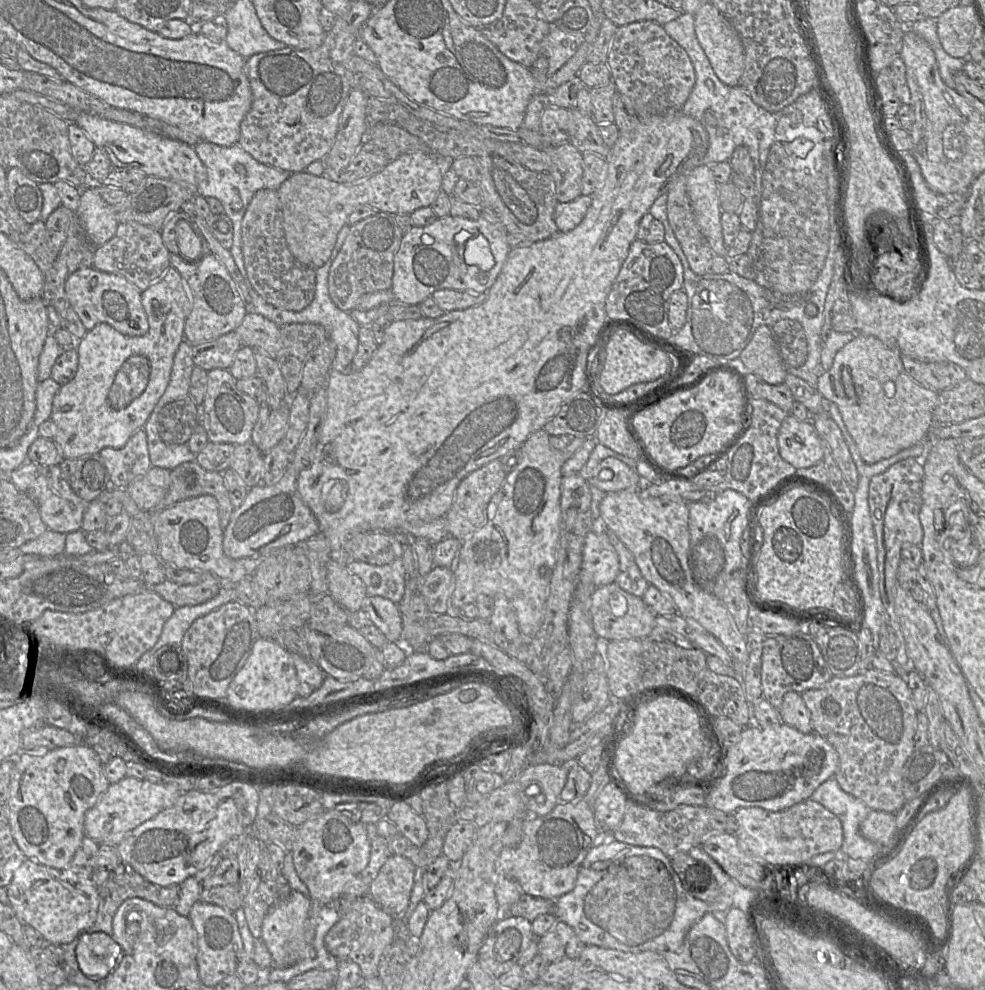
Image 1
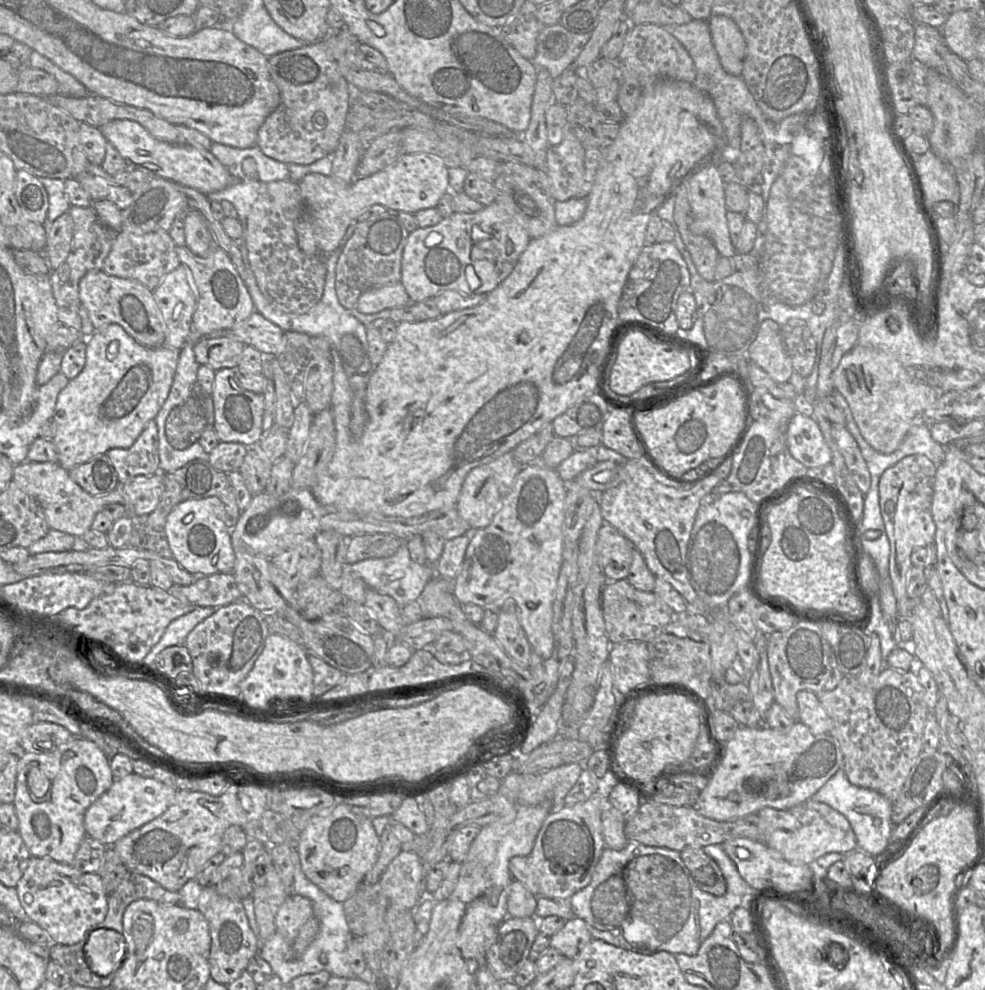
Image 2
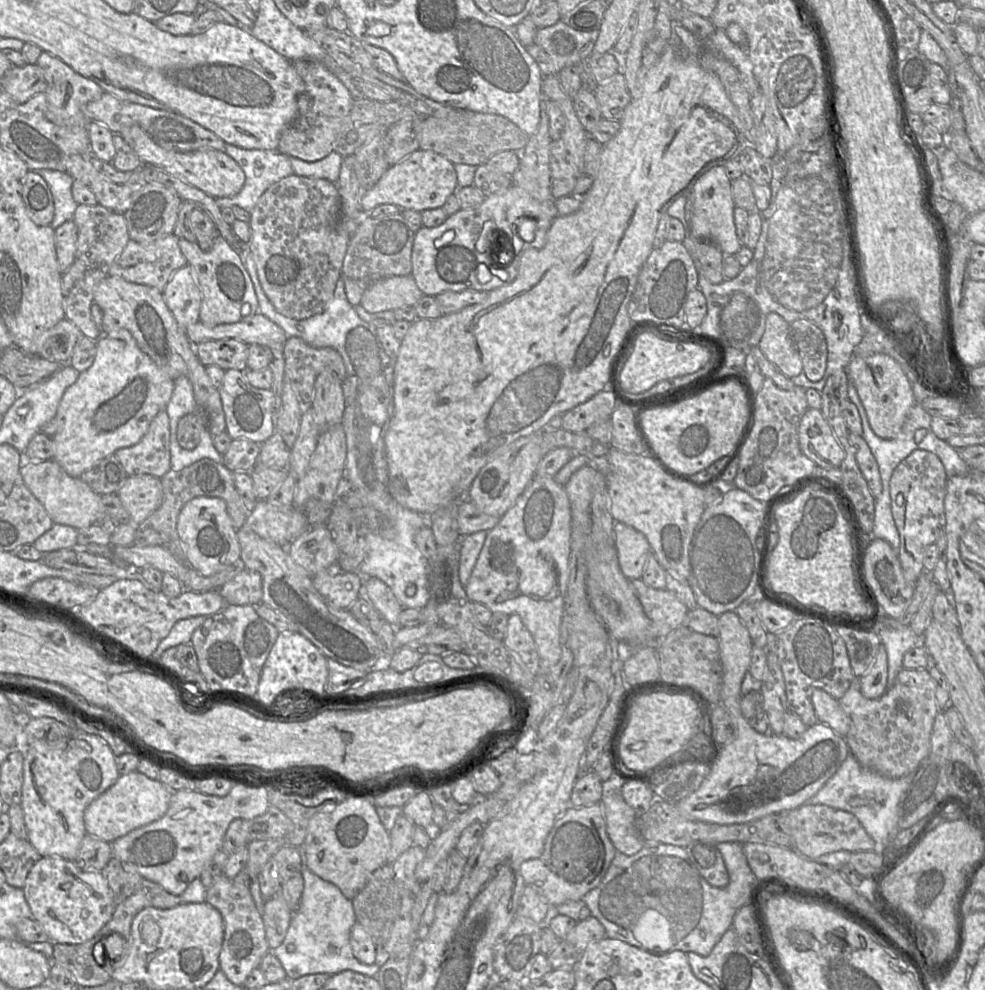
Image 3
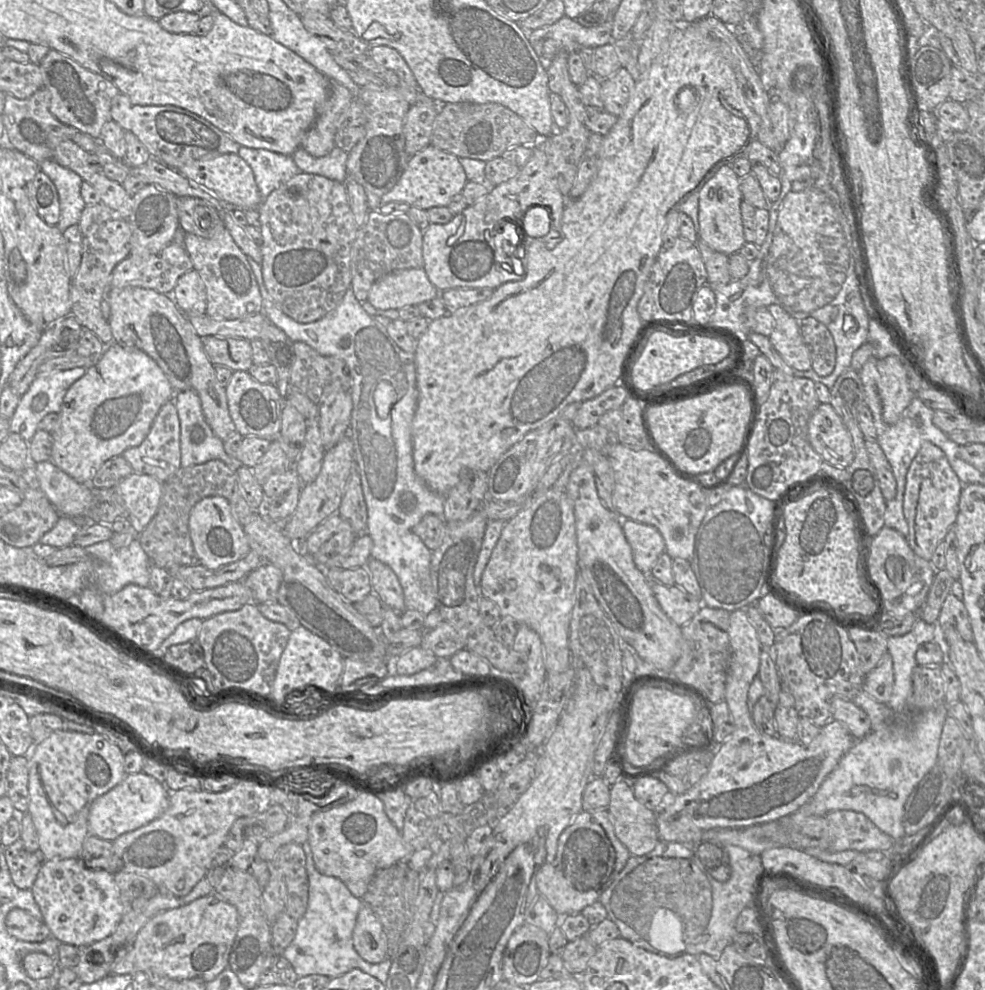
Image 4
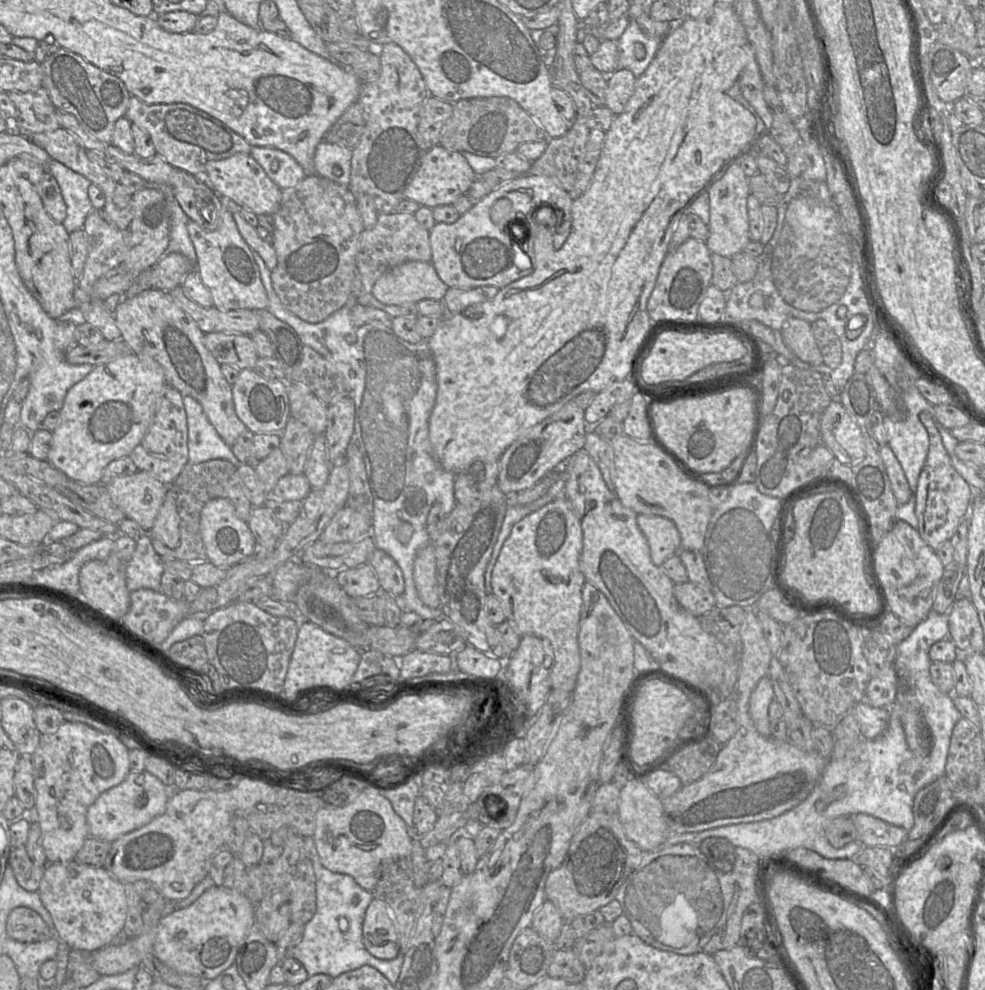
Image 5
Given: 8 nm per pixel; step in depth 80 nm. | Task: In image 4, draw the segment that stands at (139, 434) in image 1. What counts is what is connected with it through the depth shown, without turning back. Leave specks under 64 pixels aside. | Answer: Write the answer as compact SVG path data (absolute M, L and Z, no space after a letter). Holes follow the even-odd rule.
M173 399L160 408L142 443L136 447L125 450L121 456L131 465L134 473L153 476L162 483L181 467L180 422Z

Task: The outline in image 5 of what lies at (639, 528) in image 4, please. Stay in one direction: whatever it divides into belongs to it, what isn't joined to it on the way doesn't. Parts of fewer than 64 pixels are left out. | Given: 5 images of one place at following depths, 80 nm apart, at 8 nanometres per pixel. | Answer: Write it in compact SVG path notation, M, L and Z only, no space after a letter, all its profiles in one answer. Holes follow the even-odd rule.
M638 515L637 524L647 539L651 560L656 566L678 554L681 538L673 521L662 516Z

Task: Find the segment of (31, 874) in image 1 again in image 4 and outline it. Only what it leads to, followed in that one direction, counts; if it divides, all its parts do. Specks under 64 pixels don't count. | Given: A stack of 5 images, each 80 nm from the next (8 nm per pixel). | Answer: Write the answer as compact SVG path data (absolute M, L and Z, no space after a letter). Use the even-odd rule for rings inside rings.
M79 858L47 860L31 891L51 937L61 944L85 946L102 940L114 933L124 913L114 875L104 869L88 868Z

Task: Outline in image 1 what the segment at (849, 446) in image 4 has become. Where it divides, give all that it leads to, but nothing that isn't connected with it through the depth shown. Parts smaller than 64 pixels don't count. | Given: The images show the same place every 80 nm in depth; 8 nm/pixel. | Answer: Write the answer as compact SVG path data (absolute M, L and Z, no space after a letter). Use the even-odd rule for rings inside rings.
M791 414L781 424L778 446L781 457L796 469L809 468L824 458L822 440L812 421L800 421Z

